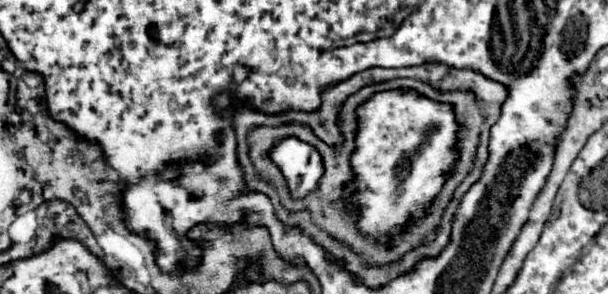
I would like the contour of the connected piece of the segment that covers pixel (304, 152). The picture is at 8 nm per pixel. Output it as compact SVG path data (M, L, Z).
M285 137L277 141L267 151L267 157L287 179L287 187L293 199L305 199L311 195L317 189L321 175L325 173L321 153L299 137Z

